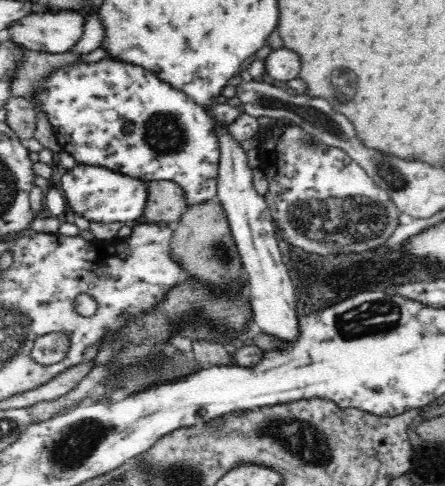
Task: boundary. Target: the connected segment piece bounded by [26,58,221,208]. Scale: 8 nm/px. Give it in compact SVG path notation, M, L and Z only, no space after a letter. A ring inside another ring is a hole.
M108 58L102 59L98 62L92 61L80 61L79 63L65 64L64 66L57 66L53 68L44 78L42 86L38 92L34 92L30 98L26 100L30 101L34 108L38 107L50 127L54 129L54 134L60 145L64 146L63 151L72 155L77 164L84 166L101 166L108 170L117 171L120 174L131 176L142 181L172 181L178 184L184 191L184 198L187 208L192 206L200 206L204 202L212 202L217 198L217 176L219 171L219 159L221 156L221 145L219 142L218 132L216 132L216 126L213 121L208 117L207 110L198 105L190 96L187 96L182 90L177 90L174 86L163 82L157 74L151 73L146 68L142 68L140 65L135 65L120 59Z

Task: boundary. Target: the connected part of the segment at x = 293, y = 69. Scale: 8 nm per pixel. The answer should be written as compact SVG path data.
M286 48L276 49L270 52L268 56L262 59L265 72L264 78L266 81L283 81L298 78L298 70L300 70L300 62L298 56Z

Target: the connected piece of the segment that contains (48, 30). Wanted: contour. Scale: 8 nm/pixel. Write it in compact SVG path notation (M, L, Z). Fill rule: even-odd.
M62 10L60 12L34 12L16 20L4 35L12 41L24 45L28 50L47 52L48 54L66 54L72 52L84 34L85 18L81 10Z

